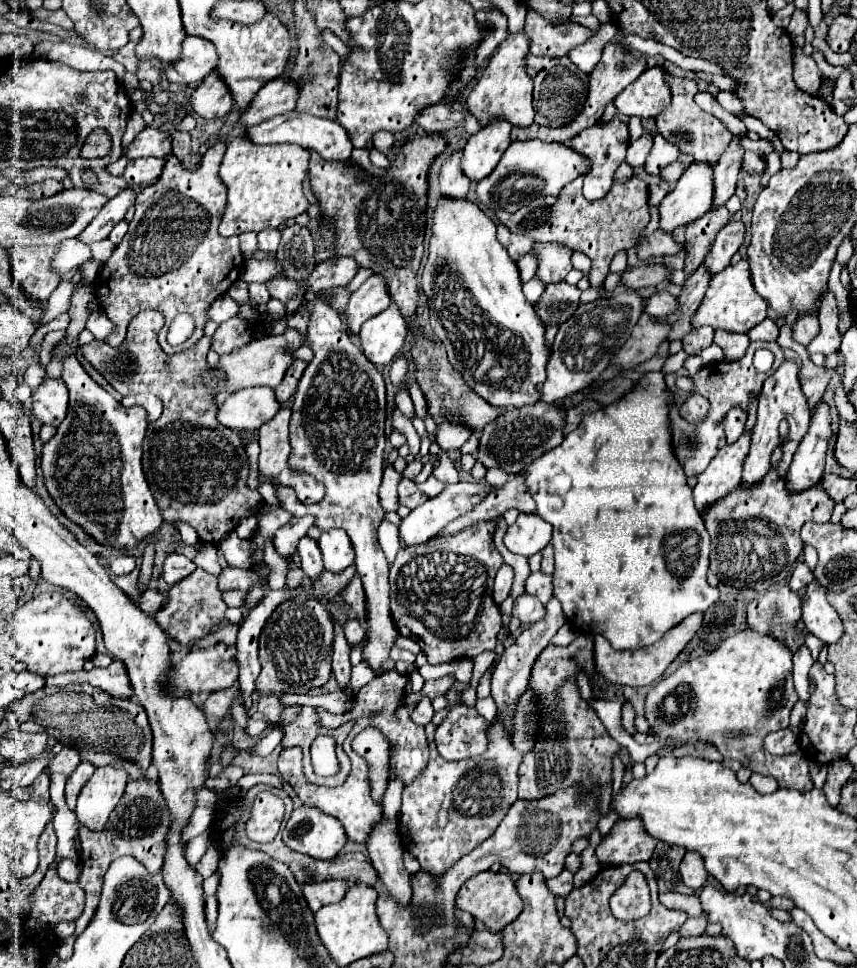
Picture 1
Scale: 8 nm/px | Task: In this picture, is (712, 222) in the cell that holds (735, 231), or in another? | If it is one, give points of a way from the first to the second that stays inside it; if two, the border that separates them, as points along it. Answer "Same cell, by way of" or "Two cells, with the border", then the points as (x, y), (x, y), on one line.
Two cells, with the border (704, 264), (705, 257), (715, 242), (717, 233), (732, 219)

